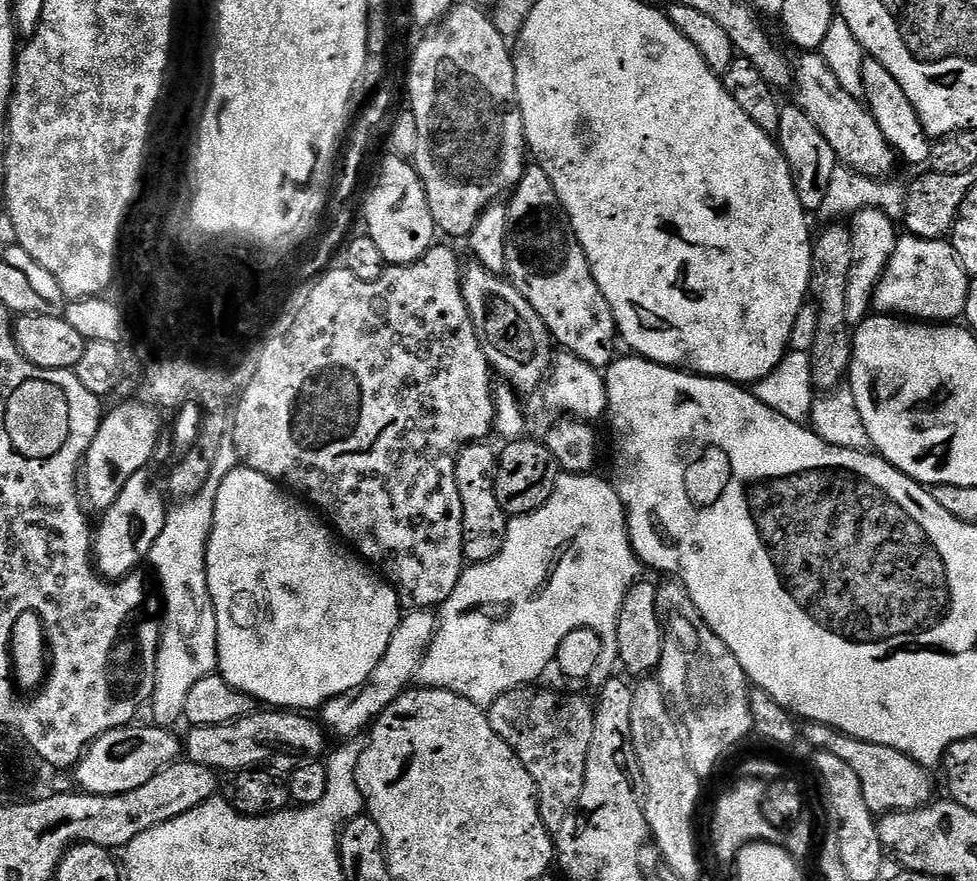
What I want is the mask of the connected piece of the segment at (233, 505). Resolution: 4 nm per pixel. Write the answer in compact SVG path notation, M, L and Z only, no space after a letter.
M238 466L230 470L230 474L222 478L222 486L218 486L218 498L214 502L214 522L212 532L208 536L206 571L208 571L210 598L214 602L218 622L219 675L223 676L230 686L252 697L253 701L260 703L261 700L264 703L261 705L271 706L276 710L320 708L327 700L336 700L344 695L347 697L363 688L374 674L375 668L382 662L391 636L402 619L400 595L392 589L392 585L377 575L359 555L349 551L334 535L333 529L307 503L301 502L295 495L285 491L275 480L271 480L266 474L253 468Z

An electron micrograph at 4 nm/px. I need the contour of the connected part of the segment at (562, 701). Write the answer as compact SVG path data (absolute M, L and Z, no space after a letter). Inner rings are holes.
M525 686L502 694L486 709L494 734L518 754L522 766L534 778L540 797L540 817L549 833L559 832L562 822L575 813L586 778L586 758L594 738L596 709L584 696L556 696L539 692L539 687Z

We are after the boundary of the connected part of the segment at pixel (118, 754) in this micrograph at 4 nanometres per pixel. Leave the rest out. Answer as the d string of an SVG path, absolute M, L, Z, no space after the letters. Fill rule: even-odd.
M155 726L136 727L117 728L115 732L100 737L95 744L85 748L74 769L81 793L90 796L117 796L138 790L138 786L146 786L150 778L181 759L182 740L180 736L175 736L175 731Z

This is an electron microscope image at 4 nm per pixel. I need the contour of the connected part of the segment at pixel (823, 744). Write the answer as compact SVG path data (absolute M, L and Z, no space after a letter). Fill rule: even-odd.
M805 723L802 728L802 740L813 744L816 752L834 754L834 758L842 758L854 774L858 774L858 782L862 782L862 798L866 798L866 806L870 806L872 815L879 818L892 812L914 812L925 808L934 799L932 793L932 775L929 769L911 760L906 754L894 750L890 746L882 746L865 740L855 740L829 724Z

